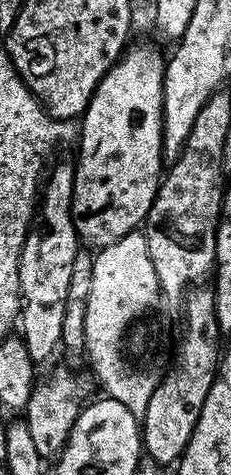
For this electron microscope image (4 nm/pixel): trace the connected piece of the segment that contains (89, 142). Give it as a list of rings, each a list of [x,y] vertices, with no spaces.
[[[133,46],[100,80],[80,119],[82,143],[74,168],[72,220],[79,239],[90,248],[107,246],[139,229],[164,177],[162,73],[166,62],[154,46]]]

